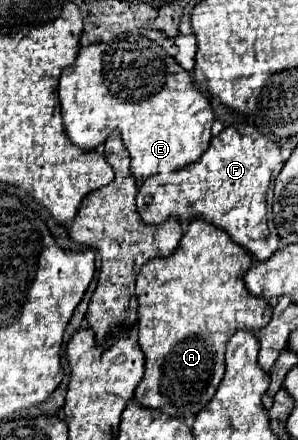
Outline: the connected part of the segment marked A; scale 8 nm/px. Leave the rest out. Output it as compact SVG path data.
M193 220L173 256L165 260L155 258L141 268L137 276L137 300L139 348L145 356L145 376L135 388L137 404L183 420L191 420L207 406L225 372L227 340L239 330L259 332L271 320L271 306L265 300L251 296L243 284L243 276L251 264L251 254L245 248L239 248L225 232L211 228L211 224L203 224L203 220Z

